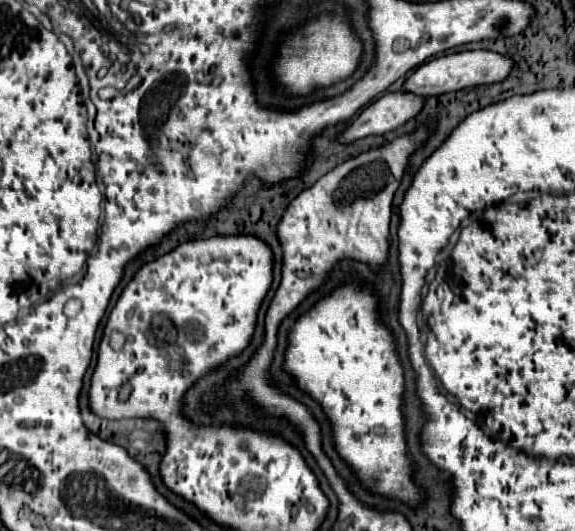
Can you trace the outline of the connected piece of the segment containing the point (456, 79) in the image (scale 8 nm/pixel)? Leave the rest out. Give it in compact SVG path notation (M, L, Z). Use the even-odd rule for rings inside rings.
M463 51L463 53L443 55L443 57L437 57L437 59L423 63L403 83L401 91L421 95L421 97L431 97L431 95L441 95L441 93L449 93L449 91L459 91L459 89L469 87L469 85L477 87L477 85L501 81L511 73L511 69L513 69L513 61L505 55L499 55L493 51Z

